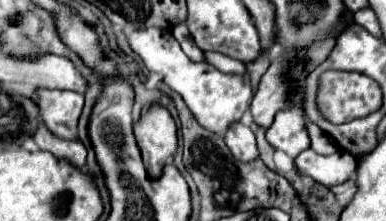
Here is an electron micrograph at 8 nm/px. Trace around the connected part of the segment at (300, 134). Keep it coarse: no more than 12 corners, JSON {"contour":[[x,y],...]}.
{"contour":[[302,90],[266,130],[272,148],[296,158],[310,148]]}

